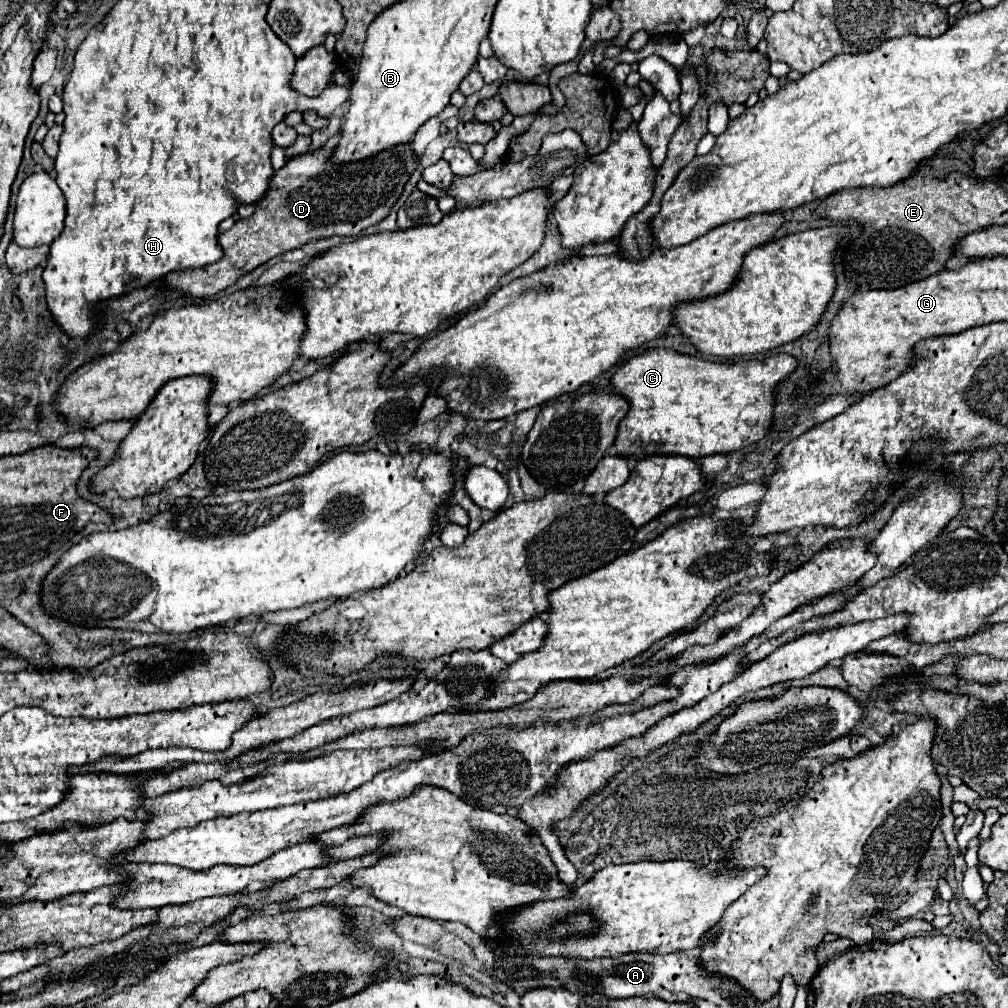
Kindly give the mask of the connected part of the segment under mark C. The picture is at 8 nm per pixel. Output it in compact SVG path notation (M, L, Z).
M649 348L631 360L627 360L609 380L607 390L627 398L629 412L619 422L617 440L613 444L613 454L635 464L647 456L671 454L687 458L703 458L709 454L729 454L741 450L749 444L759 442L773 416L773 390L777 382L787 378L797 366L797 360L789 354L775 354L767 360L739 360L733 364L715 364L695 356L679 354L669 348Z

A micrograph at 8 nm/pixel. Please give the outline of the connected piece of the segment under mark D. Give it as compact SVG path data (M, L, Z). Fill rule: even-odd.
M409 142L383 150L375 158L367 158L367 162L353 162L347 166L331 166L327 158L327 150L315 150L287 160L285 166L271 176L269 190L255 204L253 216L237 220L231 230L219 234L217 240L223 248L223 258L203 270L168 274L163 278L163 288L179 290L195 298L209 298L235 284L239 276L255 270L263 262L311 240L357 236L363 228L377 224L389 214L389 208L401 196L405 182L419 162L419 156L411 152ZM205 279L207 281L202 281L200 287L201 280Z

